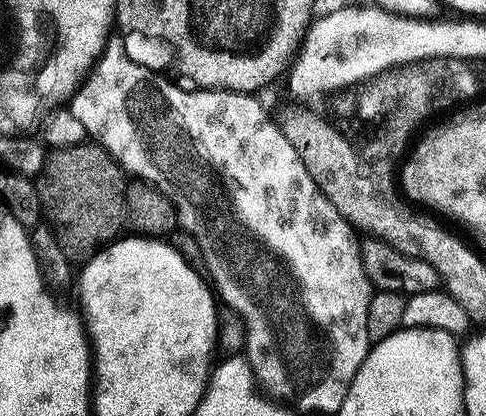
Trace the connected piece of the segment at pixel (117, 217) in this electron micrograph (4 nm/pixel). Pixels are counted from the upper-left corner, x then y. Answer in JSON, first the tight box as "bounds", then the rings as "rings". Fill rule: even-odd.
{"bounds":[36,141,128,264],"rings":[[[83,141],[74,147],[51,150],[36,182],[45,222],[53,229],[71,264],[85,264],[96,252],[119,238],[121,231],[118,230],[127,222],[128,179],[121,165],[101,145]]]}

